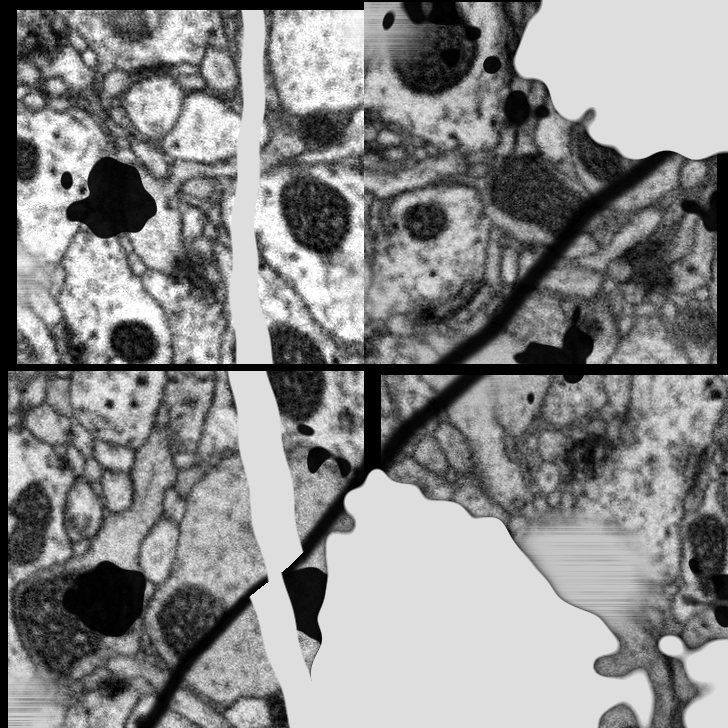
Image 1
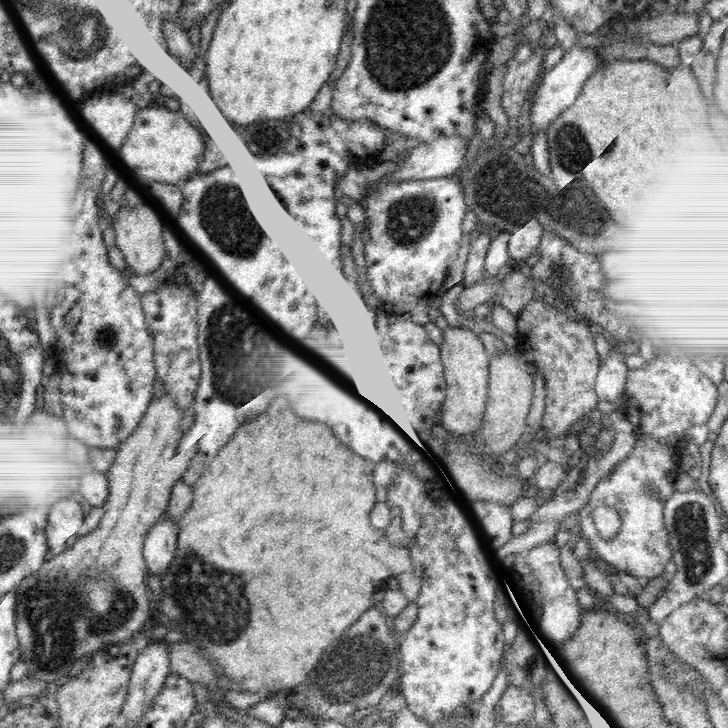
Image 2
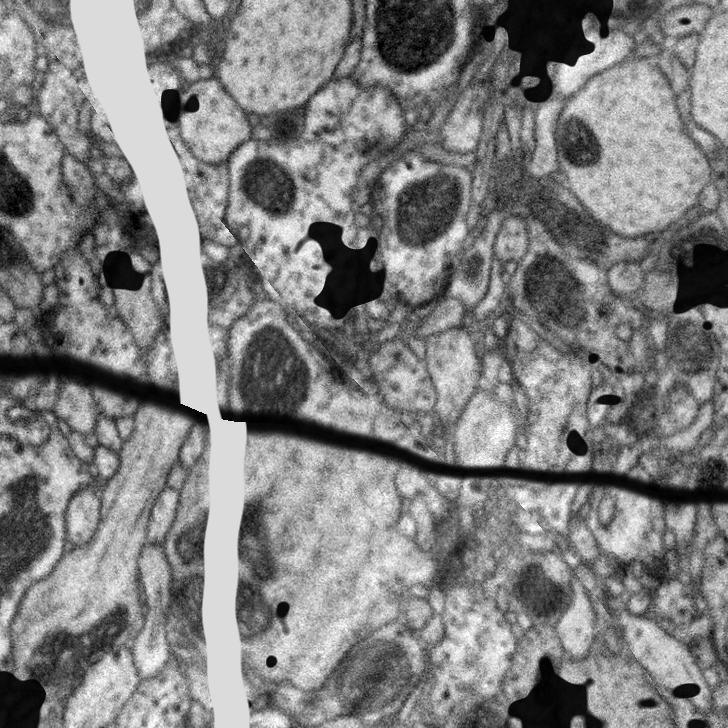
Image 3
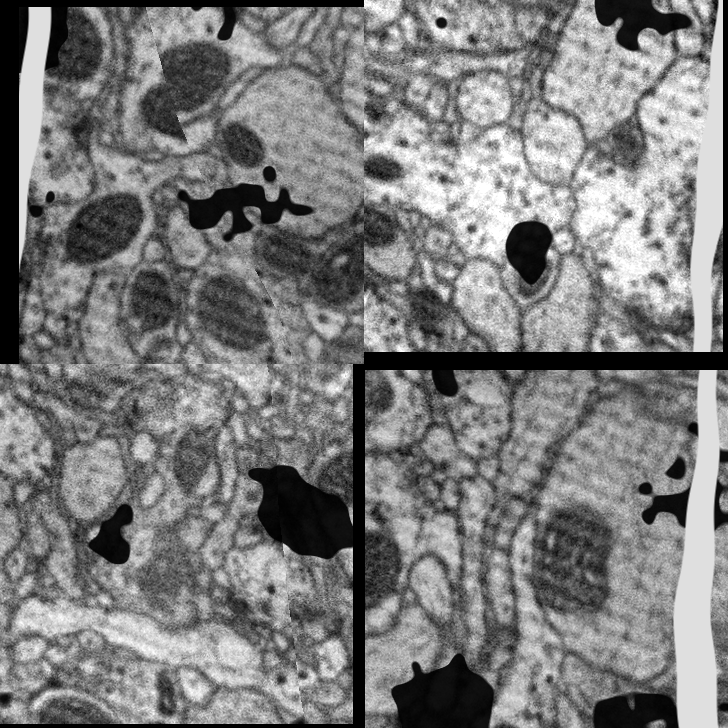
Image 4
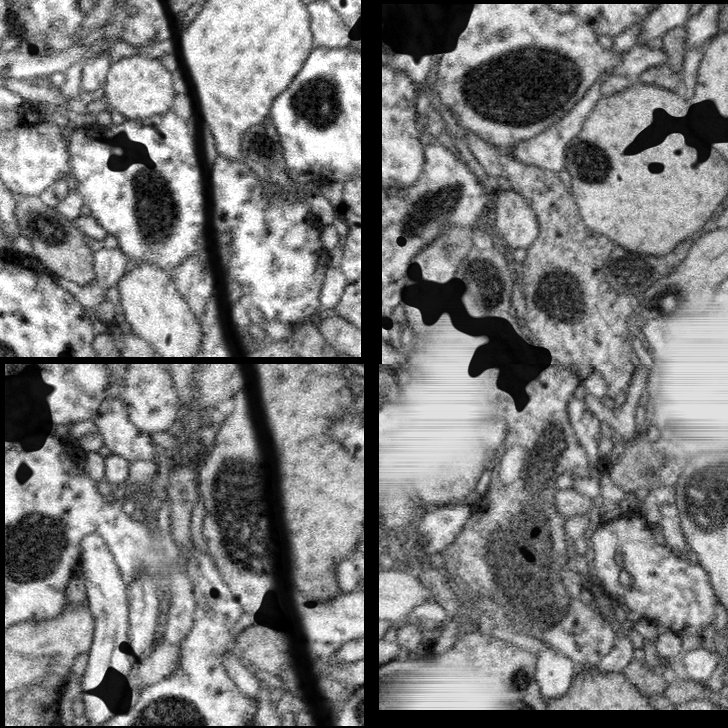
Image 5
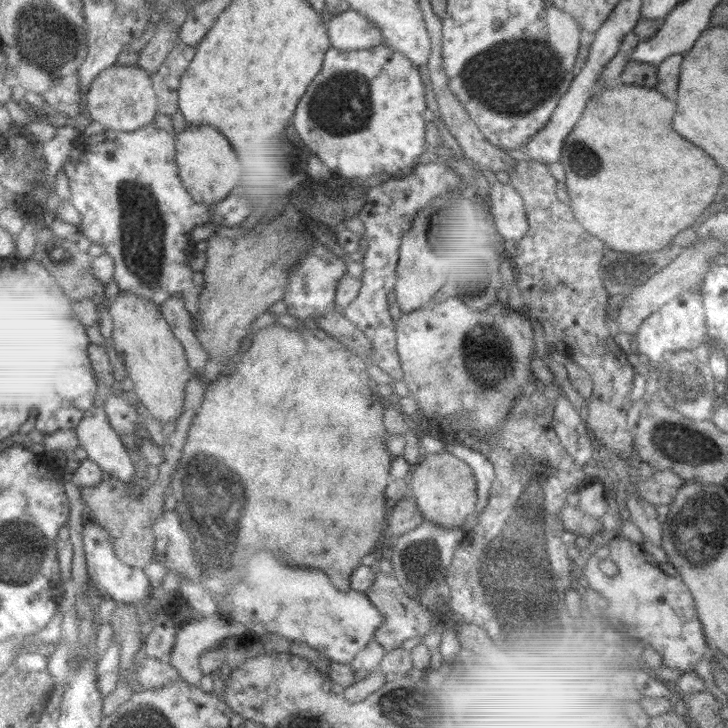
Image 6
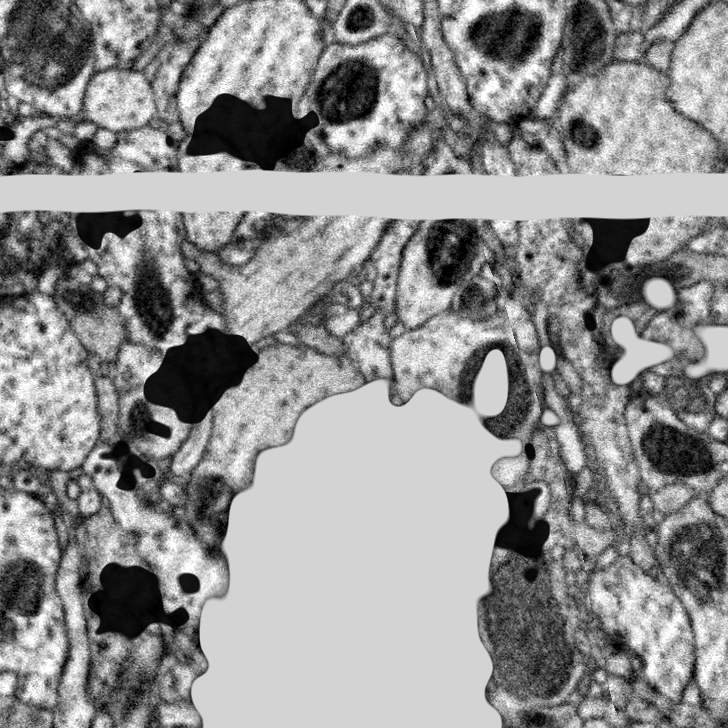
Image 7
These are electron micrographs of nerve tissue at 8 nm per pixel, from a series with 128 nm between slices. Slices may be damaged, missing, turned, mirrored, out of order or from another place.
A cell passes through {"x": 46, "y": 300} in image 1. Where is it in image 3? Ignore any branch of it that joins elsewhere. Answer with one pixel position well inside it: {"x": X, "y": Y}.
{"x": 0, "y": 302}

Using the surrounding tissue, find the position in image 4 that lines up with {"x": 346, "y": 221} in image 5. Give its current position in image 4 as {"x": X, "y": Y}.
{"x": 42, "y": 247}

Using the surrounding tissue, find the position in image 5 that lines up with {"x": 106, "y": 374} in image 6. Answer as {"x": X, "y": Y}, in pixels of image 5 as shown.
{"x": 127, "y": 368}

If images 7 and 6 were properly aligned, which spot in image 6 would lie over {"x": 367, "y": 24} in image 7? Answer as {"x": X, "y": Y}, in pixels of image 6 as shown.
{"x": 364, "y": 34}

